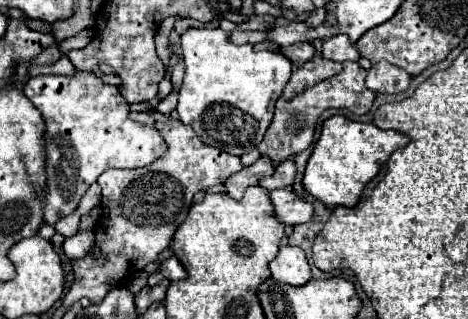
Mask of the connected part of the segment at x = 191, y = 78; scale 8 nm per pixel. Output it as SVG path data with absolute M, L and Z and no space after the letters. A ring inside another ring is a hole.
M189 28L181 34L185 78L179 90L179 120L195 130L203 144L235 156L247 154L263 140L275 102L291 78L291 62L283 54L253 50L251 44L231 44L221 28Z

